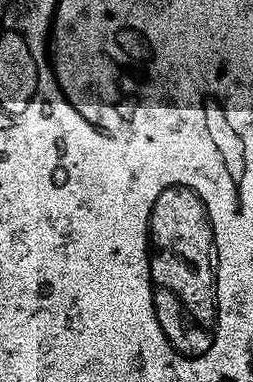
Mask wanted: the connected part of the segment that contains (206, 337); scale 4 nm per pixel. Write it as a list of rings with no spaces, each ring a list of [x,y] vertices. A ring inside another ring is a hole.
[[[174,179],[174,187],[170,187],[170,191],[166,191],[162,199],[158,199],[158,211],[154,211],[148,228],[149,235],[154,252],[150,255],[148,278],[154,289],[154,316],[158,319],[160,329],[166,335],[167,341],[184,357],[195,359],[210,355],[210,351],[214,351],[214,343],[218,343],[218,331],[222,331],[222,291],[218,291],[218,271],[222,271],[222,251],[218,251],[218,231],[214,231],[214,211],[210,211],[210,203],[206,203],[206,195],[202,195],[198,187],[190,187],[190,183],[178,183],[178,179]]]

